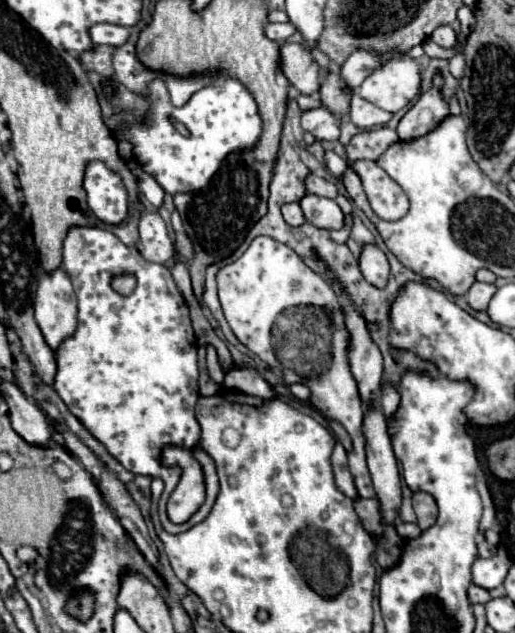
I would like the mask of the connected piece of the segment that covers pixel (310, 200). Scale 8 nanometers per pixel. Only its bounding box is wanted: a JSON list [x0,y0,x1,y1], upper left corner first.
[299,194,345,230]

